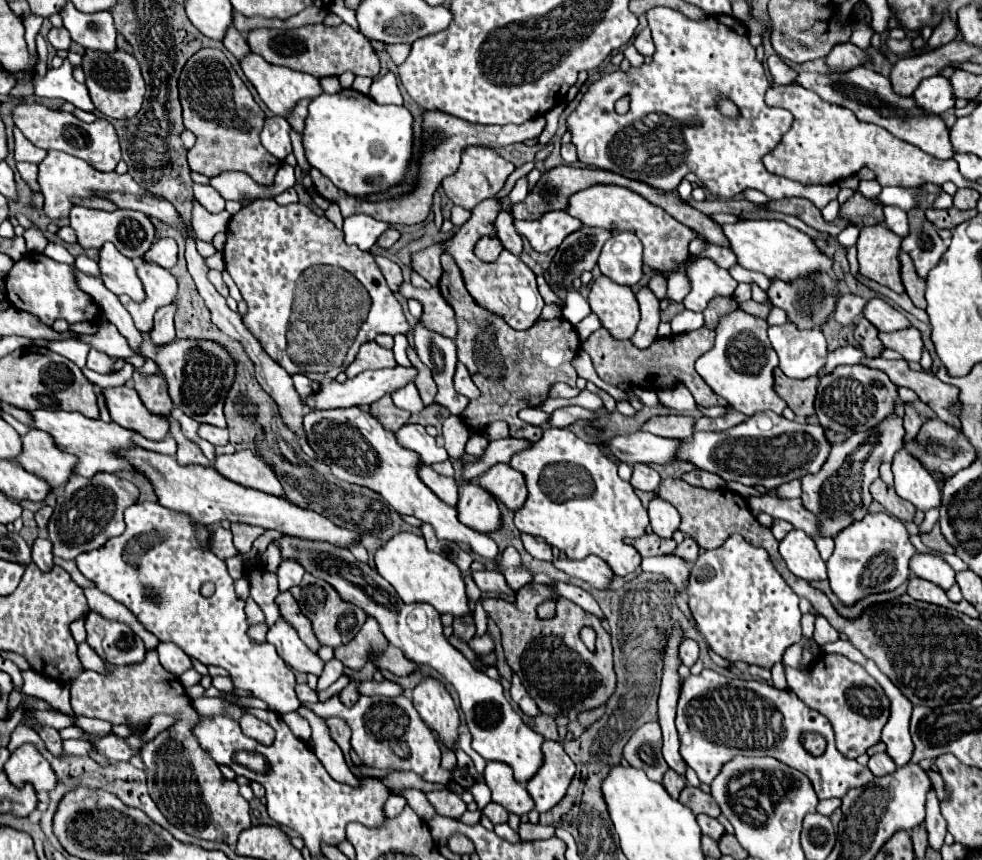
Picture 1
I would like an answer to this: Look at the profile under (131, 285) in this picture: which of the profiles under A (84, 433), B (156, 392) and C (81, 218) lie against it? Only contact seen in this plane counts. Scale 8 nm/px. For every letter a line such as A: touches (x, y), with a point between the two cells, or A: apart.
A: apart
B: apart
C: touches (117, 249)

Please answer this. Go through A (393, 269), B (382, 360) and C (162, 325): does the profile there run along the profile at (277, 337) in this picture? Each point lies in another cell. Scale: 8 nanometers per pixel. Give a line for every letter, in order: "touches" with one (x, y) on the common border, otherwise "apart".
A: touches (383, 275)
B: touches (357, 352)
C: apart

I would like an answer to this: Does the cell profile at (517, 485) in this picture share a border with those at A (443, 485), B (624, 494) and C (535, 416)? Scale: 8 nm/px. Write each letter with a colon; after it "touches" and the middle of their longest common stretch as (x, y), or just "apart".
A: apart
B: touches (520, 472)
C: apart

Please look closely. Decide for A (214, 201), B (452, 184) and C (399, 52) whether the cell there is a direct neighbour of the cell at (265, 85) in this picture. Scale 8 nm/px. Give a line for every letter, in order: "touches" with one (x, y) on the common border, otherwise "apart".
A: apart
B: apart
C: apart

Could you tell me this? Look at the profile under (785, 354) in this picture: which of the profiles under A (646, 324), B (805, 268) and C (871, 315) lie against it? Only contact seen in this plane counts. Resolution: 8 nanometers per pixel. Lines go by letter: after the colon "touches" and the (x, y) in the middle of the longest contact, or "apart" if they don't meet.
A: apart
B: apart
C: apart

